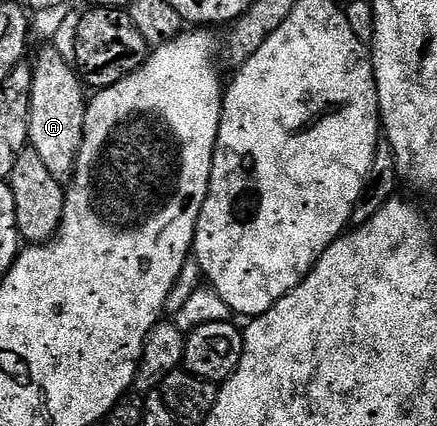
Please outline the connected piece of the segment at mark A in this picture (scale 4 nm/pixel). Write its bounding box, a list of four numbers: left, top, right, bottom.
[29,52,87,184]

